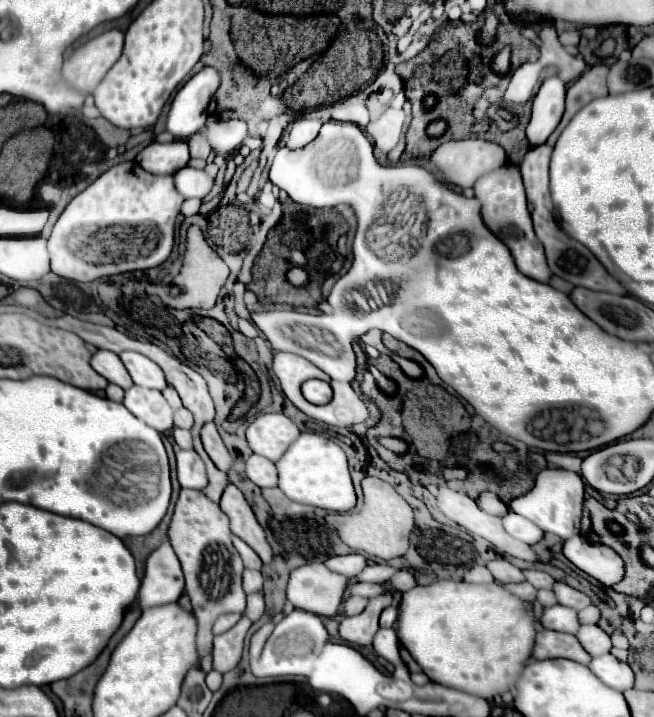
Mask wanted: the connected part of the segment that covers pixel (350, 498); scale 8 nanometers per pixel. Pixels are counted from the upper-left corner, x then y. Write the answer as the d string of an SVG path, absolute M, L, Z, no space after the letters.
M301 433L275 465L279 471L279 489L291 501L337 513L355 507L355 489L347 469L347 457L335 441L319 433Z

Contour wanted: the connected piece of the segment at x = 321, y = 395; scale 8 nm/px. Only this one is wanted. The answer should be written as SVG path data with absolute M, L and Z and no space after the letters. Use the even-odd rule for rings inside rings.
M309 379L301 385L303 397L313 405L325 405L331 401L331 387L327 381L321 379Z

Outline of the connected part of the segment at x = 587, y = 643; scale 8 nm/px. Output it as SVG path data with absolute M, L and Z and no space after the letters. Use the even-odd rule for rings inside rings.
M581 625L575 637L591 657L611 651L611 639L599 625Z

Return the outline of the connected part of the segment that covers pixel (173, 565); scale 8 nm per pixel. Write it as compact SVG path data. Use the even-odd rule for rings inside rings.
M169 537L147 557L145 575L137 593L137 605L141 609L175 603L185 589L179 559L169 543Z

